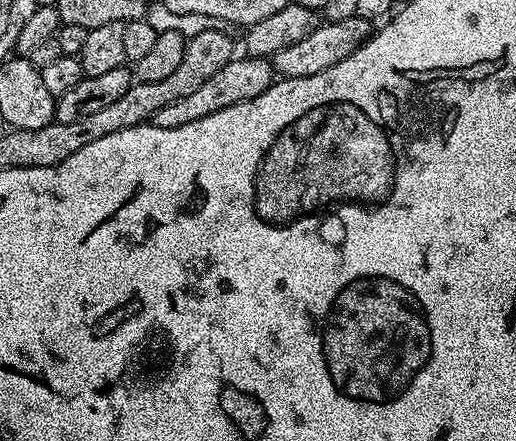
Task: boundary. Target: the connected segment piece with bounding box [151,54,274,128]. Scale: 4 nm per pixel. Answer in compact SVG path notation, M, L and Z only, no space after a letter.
M237 55L218 74L213 74L203 86L191 94L177 98L162 110L158 110L151 118L151 123L160 128L187 126L189 122L198 122L198 118L210 118L218 110L226 110L226 106L238 106L238 102L250 102L250 98L258 98L274 82L274 69L271 59L262 56Z

